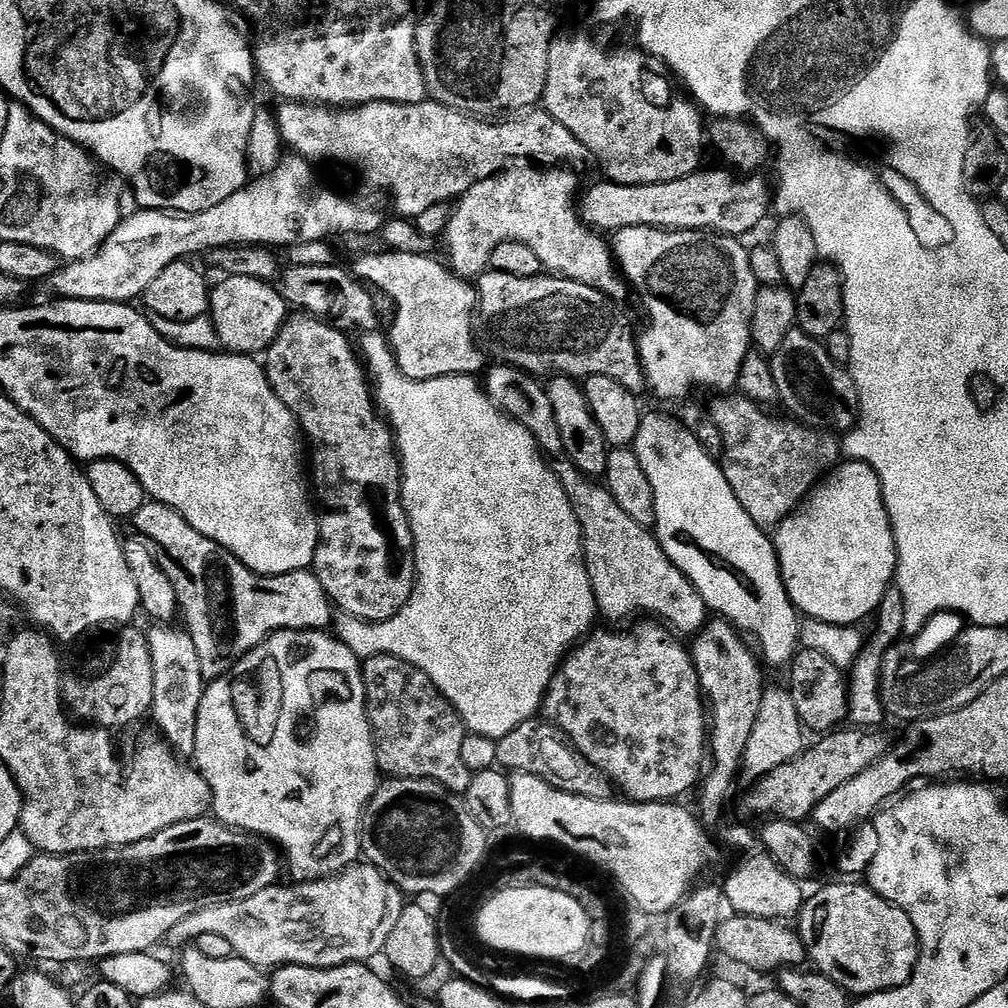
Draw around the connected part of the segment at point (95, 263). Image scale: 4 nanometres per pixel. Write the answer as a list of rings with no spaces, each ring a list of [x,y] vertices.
[[[284,154],[267,174],[245,183],[244,187],[230,194],[226,202],[218,202],[218,206],[210,206],[210,210],[187,214],[159,208],[136,210],[133,216],[125,215],[121,219],[119,226],[91,256],[84,256],[81,260],[73,260],[57,267],[56,272],[43,281],[42,288],[49,292],[49,297],[62,300],[97,300],[107,304],[127,304],[139,301],[146,286],[150,286],[150,282],[154,282],[154,278],[158,278],[158,274],[166,270],[166,266],[185,258],[196,258],[192,256],[199,252],[208,254],[217,248],[233,246],[263,246],[273,250],[287,250],[294,244],[328,240],[339,232],[379,233],[384,227],[385,213],[363,208],[328,188],[320,188],[316,192],[316,172],[312,168],[315,167],[303,156]]]

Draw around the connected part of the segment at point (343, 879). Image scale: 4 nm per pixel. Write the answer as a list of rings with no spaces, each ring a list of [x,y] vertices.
[[[360,862],[352,865],[336,876],[327,876],[318,880],[292,882],[290,886],[282,885],[283,884],[272,885],[267,887],[266,890],[259,891],[258,894],[254,894],[250,898],[242,898],[238,902],[222,902],[214,906],[206,906],[206,910],[198,910],[194,914],[182,918],[182,922],[178,922],[172,928],[170,940],[173,940],[176,944],[180,944],[179,946],[188,946],[195,942],[202,934],[219,934],[221,938],[226,938],[226,942],[230,942],[230,946],[235,955],[246,962],[255,964],[262,970],[270,970],[280,967],[283,964],[304,965],[310,966],[311,968],[322,969],[337,968],[340,965],[367,963],[372,961],[371,959],[374,956],[379,957],[383,953],[386,940],[389,938],[395,923],[398,922],[398,917],[406,903],[405,895],[400,891],[397,885],[367,862]]]

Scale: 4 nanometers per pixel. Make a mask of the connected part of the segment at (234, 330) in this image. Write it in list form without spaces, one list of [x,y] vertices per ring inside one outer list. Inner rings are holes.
[[[225,275],[211,285],[208,311],[225,353],[255,357],[267,353],[290,315],[290,306],[269,281]]]

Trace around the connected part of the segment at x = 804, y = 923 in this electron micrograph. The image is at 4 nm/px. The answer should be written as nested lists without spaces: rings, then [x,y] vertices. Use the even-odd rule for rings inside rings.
[[[867,883],[828,884],[821,892],[807,897],[798,917],[800,941],[809,961],[813,960],[815,971],[838,982],[853,997],[869,996],[875,992],[889,992],[902,986],[912,977],[920,957],[920,939],[916,936],[914,922],[901,908],[884,900]]]

